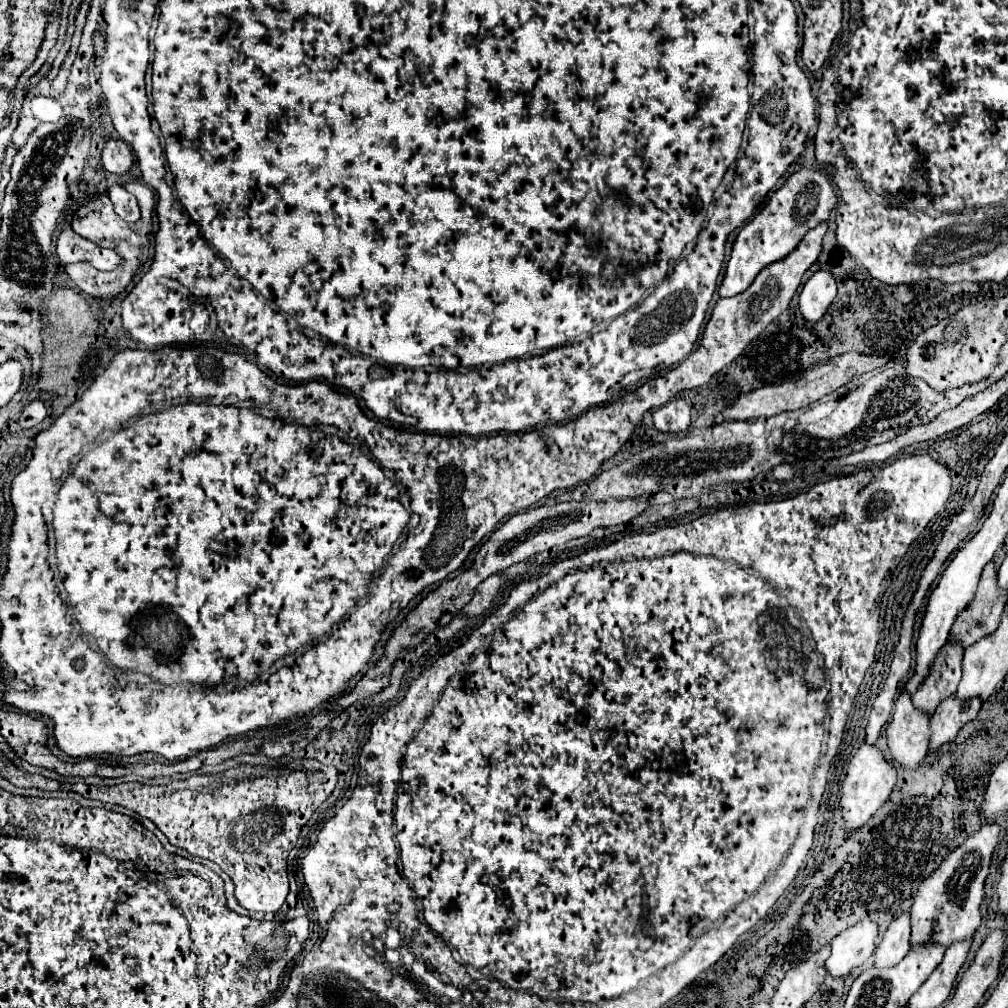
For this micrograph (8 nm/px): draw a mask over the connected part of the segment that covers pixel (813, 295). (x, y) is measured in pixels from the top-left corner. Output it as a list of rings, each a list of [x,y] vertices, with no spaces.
[[[816,271],[802,287],[798,309],[804,321],[816,323],[824,317],[826,309],[836,297],[836,281],[828,271]]]

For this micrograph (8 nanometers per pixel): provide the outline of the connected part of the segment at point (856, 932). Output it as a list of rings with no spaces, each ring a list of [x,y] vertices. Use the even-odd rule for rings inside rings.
[[[862,919],[854,927],[844,929],[830,943],[832,953],[826,959],[826,969],[832,977],[846,979],[852,969],[872,957],[878,939],[878,925],[872,919]]]

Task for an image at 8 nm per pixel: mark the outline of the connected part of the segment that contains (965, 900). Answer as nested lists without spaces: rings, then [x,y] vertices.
[[[984,821],[978,831],[970,833],[962,845],[958,845],[932,875],[928,875],[914,897],[912,913],[912,943],[936,941],[940,945],[950,945],[954,941],[966,939],[978,929],[982,921],[980,905],[984,901],[984,883],[990,873],[992,853],[998,845],[1000,825],[996,821]]]

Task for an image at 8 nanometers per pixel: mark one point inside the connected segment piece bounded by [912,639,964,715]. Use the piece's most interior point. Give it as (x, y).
(941, 682)

